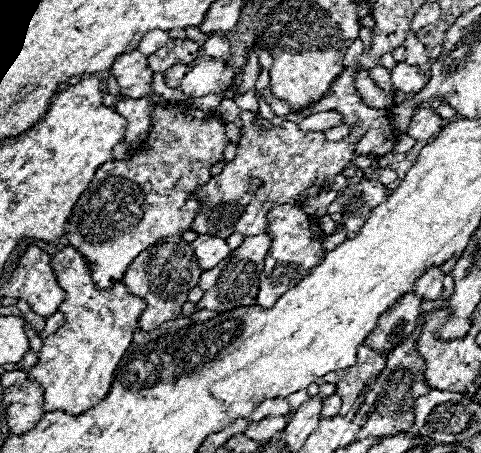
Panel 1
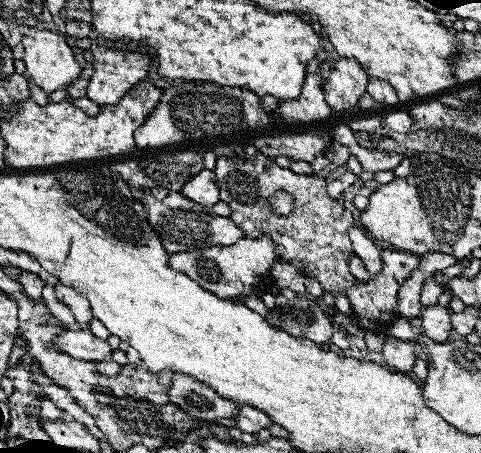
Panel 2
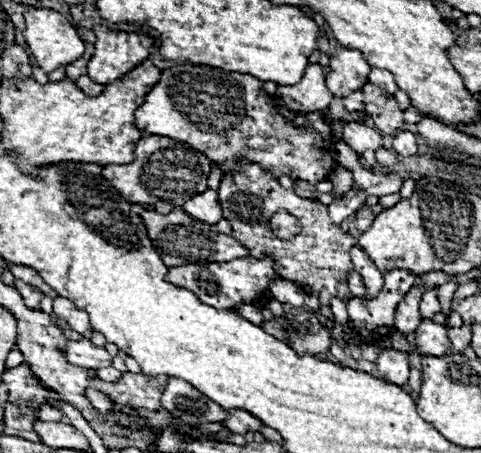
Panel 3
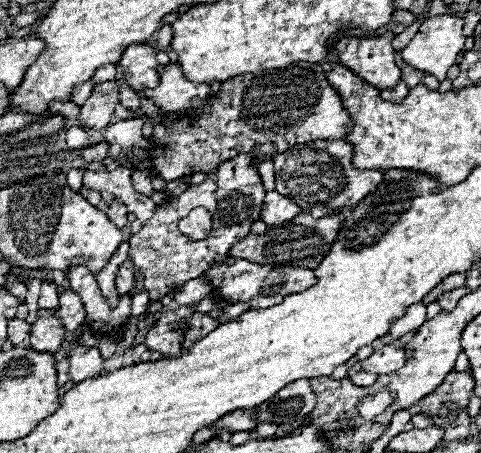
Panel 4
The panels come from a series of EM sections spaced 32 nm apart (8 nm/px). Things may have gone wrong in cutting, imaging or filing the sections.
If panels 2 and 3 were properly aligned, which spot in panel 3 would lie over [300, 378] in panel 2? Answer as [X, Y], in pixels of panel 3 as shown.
[296, 384]

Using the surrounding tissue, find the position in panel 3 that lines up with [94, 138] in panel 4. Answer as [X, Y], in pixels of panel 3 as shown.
[389, 143]

